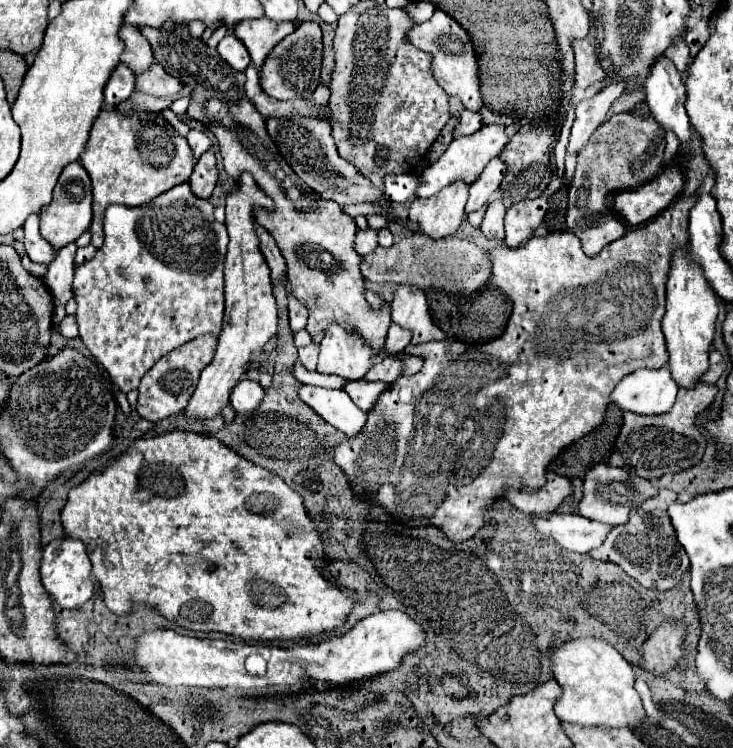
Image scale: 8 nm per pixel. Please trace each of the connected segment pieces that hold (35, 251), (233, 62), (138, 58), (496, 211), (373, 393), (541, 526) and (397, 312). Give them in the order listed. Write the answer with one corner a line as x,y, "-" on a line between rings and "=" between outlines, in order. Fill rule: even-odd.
30,214
28,220
24,222
24,246
26,246
26,254
36,264
50,264
56,258
56,250
40,236
38,222
40,222
38,214
=
226,34
222,38
222,42
218,44
218,54
222,56
224,62
228,62
228,66
232,66
238,72
244,72
246,66
250,64
250,54
246,46
234,34
=
126,24
120,30
120,38
126,44
126,50
122,54
122,62
128,64
136,74
144,74
144,70
148,70
150,66
156,64
154,54
152,54
152,46
142,36
142,32
138,28
=
496,200
488,206
482,226
480,226
486,238
492,238
492,240
504,238
504,214
506,214
506,204
502,200
=
358,380
358,382
348,382
344,386
344,390
352,398
352,402
360,410
364,410
368,414
370,410
374,410
374,406
376,406
376,402
380,398
380,392
388,390
388,382
364,382
364,380
=
552,512
544,518
530,516
530,522
538,530
538,534
554,538
562,548
586,554
592,548
600,546
610,532
610,524
600,524
578,514
560,514
=
398,286
394,290
390,308
392,322
412,332
410,346
420,346
432,340
446,340
446,334
432,322
424,292
410,286

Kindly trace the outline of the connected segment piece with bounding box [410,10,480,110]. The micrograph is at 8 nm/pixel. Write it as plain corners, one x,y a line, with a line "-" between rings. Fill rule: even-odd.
436,10
432,20
418,24
410,30
410,40
424,52
434,56
432,70
436,74
438,84
444,88
448,96
458,96
468,110
480,108
480,70
478,70
478,56
472,46
470,34
444,10

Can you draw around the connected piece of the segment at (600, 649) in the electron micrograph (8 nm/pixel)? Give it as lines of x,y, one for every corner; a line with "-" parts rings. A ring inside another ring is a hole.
578,638
556,648
552,660
554,678
564,690
554,706
554,712
562,722
636,730
646,720
642,698
634,688
634,666
610,644
596,638

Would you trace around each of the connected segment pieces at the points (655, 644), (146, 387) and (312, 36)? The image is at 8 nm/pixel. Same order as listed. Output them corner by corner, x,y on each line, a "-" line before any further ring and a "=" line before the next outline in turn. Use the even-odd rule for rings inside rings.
666,620
642,646
644,666
650,672
666,672
678,666
678,658
682,656
682,642
684,642
684,624
=
204,334
200,338
194,338
194,340
186,342
180,348
172,350
170,354
162,356
148,370
148,374
140,382
140,388
138,388
140,396
138,396
138,408
136,408
136,412
144,420
148,420
148,422
158,422
158,420
164,420
164,418
168,418
172,414
182,412
186,408
186,404
188,404
188,398
194,392
194,384
200,378
202,368
212,360
214,350
216,350
216,336
=
302,22
290,36
286,36
274,50
268,54
262,70
260,84
266,94
272,94
276,100
288,98
312,98
316,86
320,84
322,68
322,28
318,22

